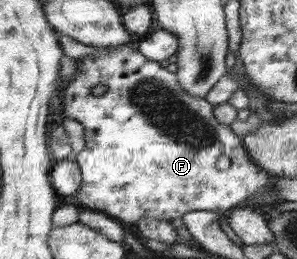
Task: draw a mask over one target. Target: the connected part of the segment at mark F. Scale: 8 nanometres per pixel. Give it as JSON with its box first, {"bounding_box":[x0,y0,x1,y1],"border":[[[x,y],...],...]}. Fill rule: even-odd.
{"bounding_box":[60,44,271,224],"border":[[[134,44],[124,45],[122,47],[98,48],[98,54],[94,56],[86,56],[80,60],[74,61],[78,63],[76,74],[67,77],[68,86],[62,91],[60,101],[63,104],[64,117],[66,120],[75,120],[83,126],[85,146],[83,150],[74,155],[72,159],[78,164],[81,171],[81,184],[78,191],[72,195],[78,199],[81,207],[94,210],[121,223],[134,224],[141,219],[160,219],[162,221],[171,221],[176,217],[182,217],[187,211],[212,211],[221,215],[223,211],[238,208],[242,206],[247,199],[253,197],[257,191],[261,191],[265,185],[269,185],[271,177],[266,170],[259,168],[245,151],[245,147],[241,138],[232,132],[228,126],[224,126],[213,119],[213,108],[204,98],[192,97],[188,95],[176,81],[175,73],[168,72],[165,67],[161,67],[158,63],[148,61],[144,55],[140,55]],[[94,85],[104,85],[106,91],[100,96],[90,94],[90,89]]]}

